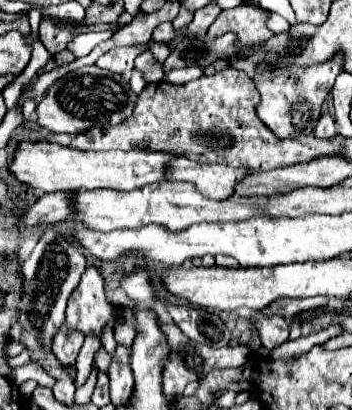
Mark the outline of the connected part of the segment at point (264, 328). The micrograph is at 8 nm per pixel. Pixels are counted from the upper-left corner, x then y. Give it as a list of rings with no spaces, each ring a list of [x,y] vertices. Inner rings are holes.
[[[255,312],[251,316],[251,322],[255,324],[265,348],[275,348],[283,344],[289,336],[289,326],[281,316],[263,316],[261,312]]]

